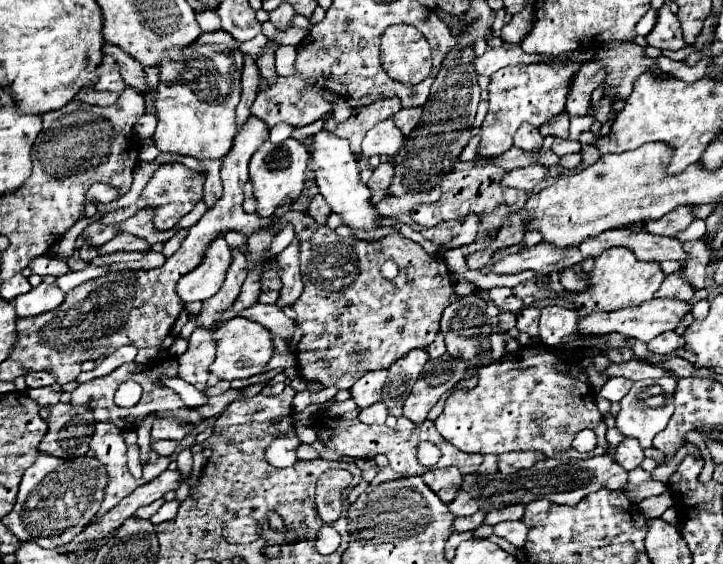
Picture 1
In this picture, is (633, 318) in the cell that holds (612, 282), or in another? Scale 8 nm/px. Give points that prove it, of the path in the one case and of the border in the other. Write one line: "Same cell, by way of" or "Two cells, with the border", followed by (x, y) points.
Two cells, with the border (579, 316), (589, 316), (589, 314), (595, 312), (614, 312), (616, 309), (631, 308), (655, 298)

